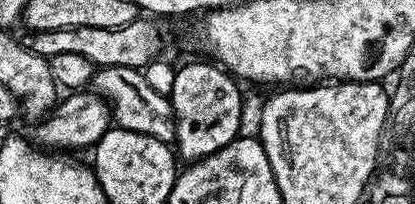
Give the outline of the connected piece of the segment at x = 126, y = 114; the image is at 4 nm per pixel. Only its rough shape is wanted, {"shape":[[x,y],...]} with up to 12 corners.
{"shape":[[96,68],[93,89],[120,129],[172,144],[170,98],[146,72]]}

